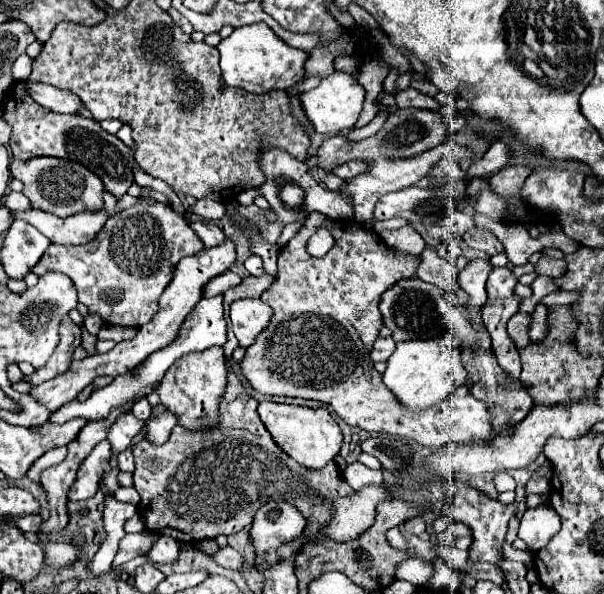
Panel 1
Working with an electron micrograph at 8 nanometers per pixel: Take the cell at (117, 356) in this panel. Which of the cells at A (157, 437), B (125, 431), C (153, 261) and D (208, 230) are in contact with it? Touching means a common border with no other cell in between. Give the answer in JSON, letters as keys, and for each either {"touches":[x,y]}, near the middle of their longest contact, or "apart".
{"A":"apart","B":"apart","C":{"touches":[166,285]},"D":{"touches":[217,244]}}

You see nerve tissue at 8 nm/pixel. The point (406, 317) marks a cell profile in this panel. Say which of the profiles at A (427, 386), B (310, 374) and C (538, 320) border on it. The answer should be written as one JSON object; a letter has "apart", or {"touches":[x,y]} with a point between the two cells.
{"A":{"touches":[423,339]},"B":{"touches":[385,292]},"C":"apart"}

